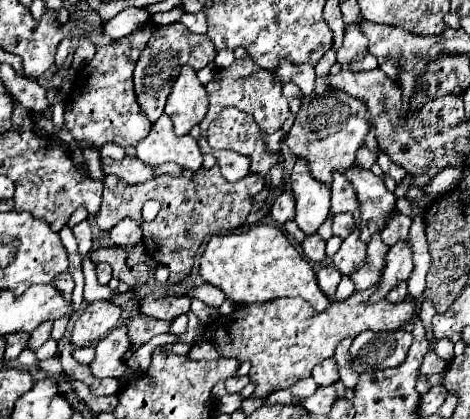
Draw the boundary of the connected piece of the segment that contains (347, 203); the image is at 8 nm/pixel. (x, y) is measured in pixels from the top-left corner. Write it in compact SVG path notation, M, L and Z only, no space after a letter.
M333 178L331 182L331 212L351 212L357 218L357 196L347 178Z

